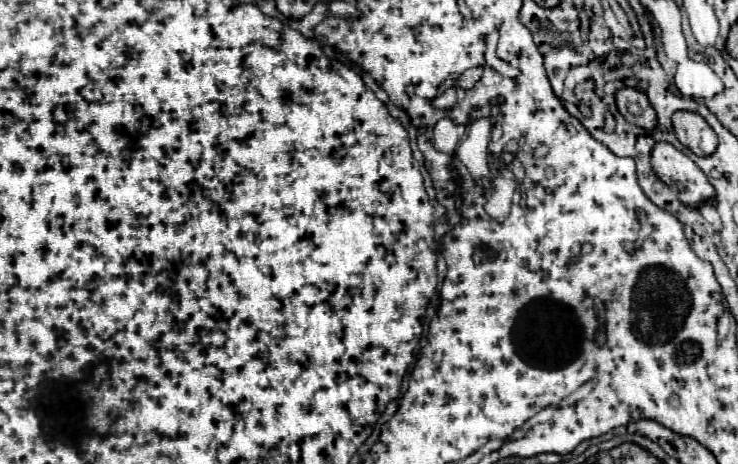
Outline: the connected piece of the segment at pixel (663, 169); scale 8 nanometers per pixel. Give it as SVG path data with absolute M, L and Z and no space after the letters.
M655 144L651 154L653 172L679 194L679 200L689 208L701 208L713 202L715 188L691 158L671 144Z

